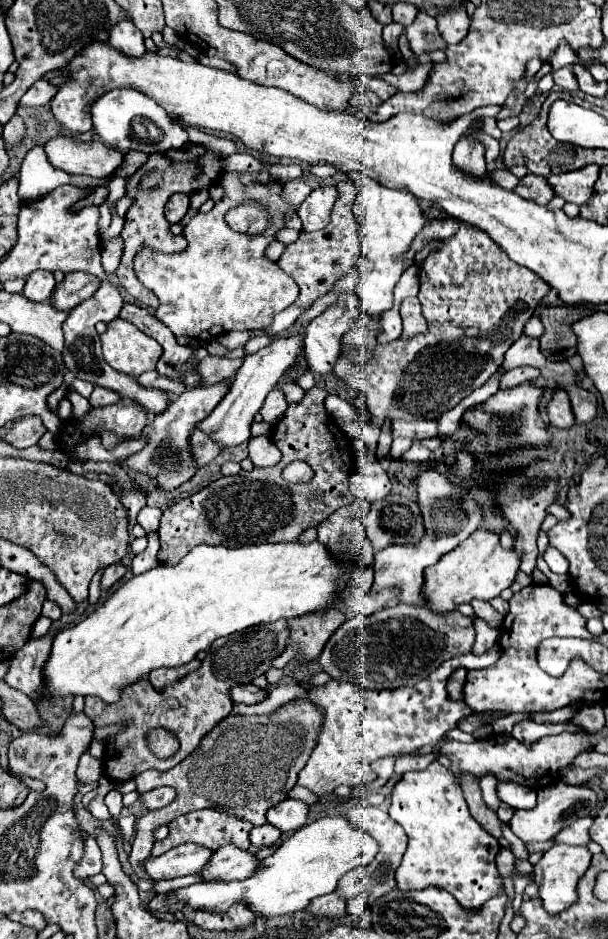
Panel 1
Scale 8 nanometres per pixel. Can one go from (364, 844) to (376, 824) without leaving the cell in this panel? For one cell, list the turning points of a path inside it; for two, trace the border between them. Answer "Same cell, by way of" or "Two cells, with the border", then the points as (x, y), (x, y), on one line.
Two cells, with the border (338, 889), (339, 880), (347, 872), (370, 864), (380, 850), (380, 844), (377, 842), (377, 839), (366, 828), (356, 827), (346, 815)

